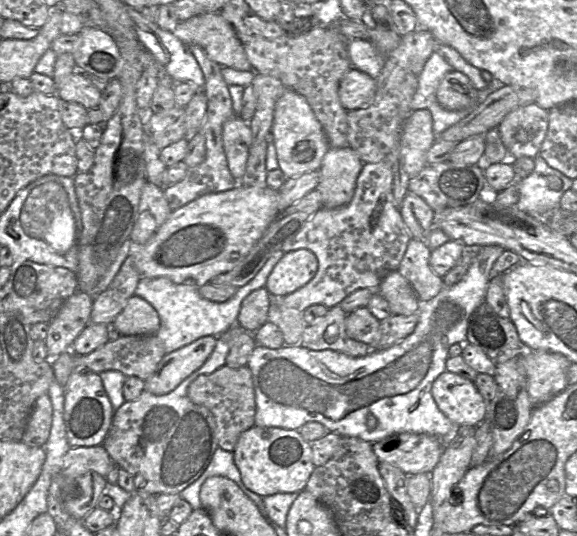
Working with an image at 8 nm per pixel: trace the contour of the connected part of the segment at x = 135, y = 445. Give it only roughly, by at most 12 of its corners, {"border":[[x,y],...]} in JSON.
{"border":[[234,325],[173,391],[115,410],[102,444],[133,493],[180,494],[218,448],[188,397],[226,365]]}

